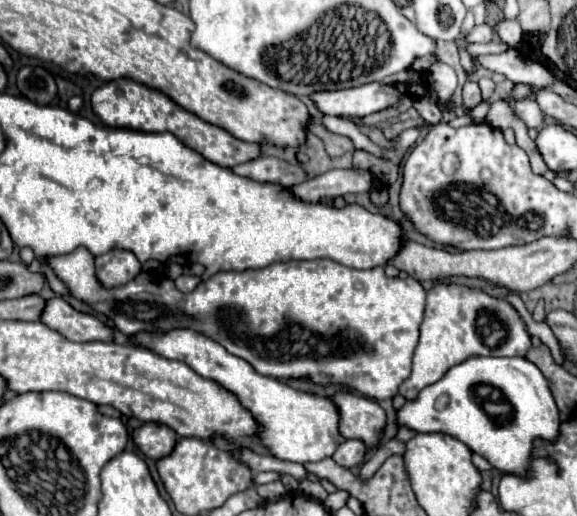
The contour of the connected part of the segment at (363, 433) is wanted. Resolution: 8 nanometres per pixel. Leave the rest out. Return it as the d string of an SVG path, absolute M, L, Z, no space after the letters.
M340 390L328 396L328 400L332 400L338 410L338 430L344 438L360 438L366 446L378 442L386 424L386 414L374 400L356 396L348 390Z

